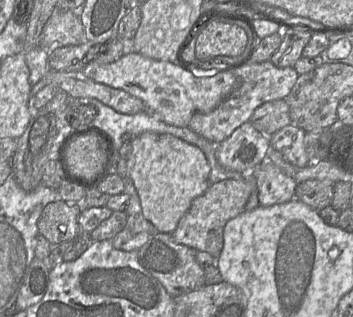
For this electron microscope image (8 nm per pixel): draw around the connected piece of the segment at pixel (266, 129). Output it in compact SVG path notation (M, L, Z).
M285 99L266 102L255 109L250 122L258 131L270 136L291 123L289 106Z

